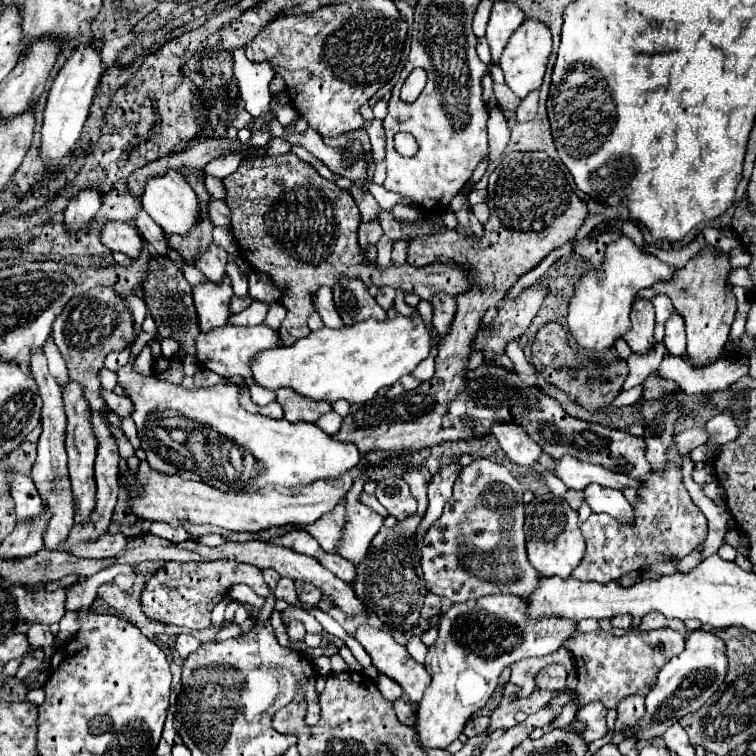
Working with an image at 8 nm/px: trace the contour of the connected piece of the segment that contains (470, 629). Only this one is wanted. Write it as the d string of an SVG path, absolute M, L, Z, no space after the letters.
M504 594L454 604L442 614L438 622L438 640L430 646L424 662L432 676L432 684L426 688L416 710L414 728L416 740L422 748L448 748L462 734L464 722L488 702L496 690L500 672L506 666L522 658L556 652L576 630L576 622L562 622L562 618L526 622L522 614L526 614L522 598Z

